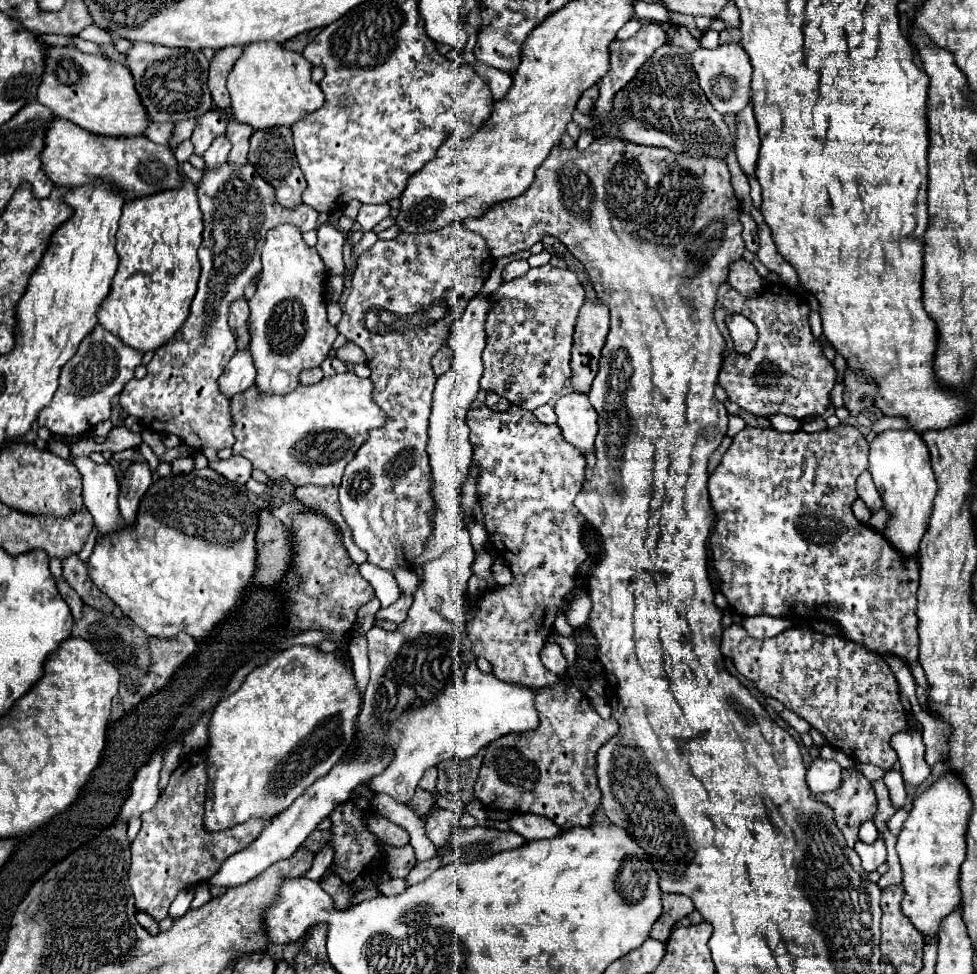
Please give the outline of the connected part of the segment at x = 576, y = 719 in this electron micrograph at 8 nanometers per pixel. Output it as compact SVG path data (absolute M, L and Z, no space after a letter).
M557 683L535 691L541 723L535 731L511 733L487 747L475 797L489 811L533 813L551 819L559 829L587 827L601 803L597 787L597 751L617 735L615 719L601 719L589 699L571 683Z

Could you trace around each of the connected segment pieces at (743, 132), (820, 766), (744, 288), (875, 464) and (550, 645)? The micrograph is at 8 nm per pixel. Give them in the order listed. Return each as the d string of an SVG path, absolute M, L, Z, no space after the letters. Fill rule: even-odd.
M749 103L739 115L735 115L735 123L737 123L737 145L735 145L735 153L737 153L737 161L743 169L743 173L753 175L755 173L755 163L757 163L757 153L759 153L759 133L757 133L757 121L753 115L753 103Z
M819 757L807 767L807 785L813 793L829 793L839 789L839 775L841 767L837 761L825 761Z
M745 259L733 261L733 265L729 267L727 281L735 291L739 291L745 297L757 297L757 293L763 291L763 277Z
M913 429L879 433L869 449L869 473L883 499L883 509L889 513L887 527L883 529L885 539L889 539L901 557L917 557L937 493L937 481L931 469L927 445Z
M547 639L545 645L543 645L541 663L555 675L561 675L567 669L567 661L565 661L565 657L561 653L561 647L553 639Z

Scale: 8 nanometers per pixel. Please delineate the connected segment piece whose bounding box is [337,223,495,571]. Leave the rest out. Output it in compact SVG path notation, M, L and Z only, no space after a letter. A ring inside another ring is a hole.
M451 223L439 231L419 233L419 235L397 235L391 241L377 241L357 259L357 269L351 281L351 293L343 307L343 317L337 325L337 331L359 345L367 355L367 365L371 369L373 383L373 401L385 411L387 421L381 429L369 431L369 441L361 445L355 459L347 465L343 481L339 487L341 513L353 531L353 541L369 555L369 563L379 565L387 571L393 567L411 567L413 559L419 557L425 549L425 541L431 531L431 467L427 463L427 421L431 411L431 393L435 387L431 357L449 337L449 327L457 321L459 313L465 311L465 305L477 295L477 289L487 281L495 259L489 257L485 239L479 233L465 229L461 223ZM433 305L443 305L447 313L435 321L421 327L403 327L403 329L377 329L377 307L393 313L397 319L405 319L417 313L425 313Z

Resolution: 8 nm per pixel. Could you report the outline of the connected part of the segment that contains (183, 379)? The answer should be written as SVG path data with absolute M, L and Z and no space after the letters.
M251 163L245 165L221 165L221 169L203 169L203 177L197 187L199 207L203 211L203 243L199 247L199 261L201 261L201 277L199 277L199 289L191 303L191 313L187 321L181 325L181 329L175 333L173 339L169 339L161 349L155 351L153 359L147 365L147 375L143 379L131 379L125 389L121 391L121 407L127 411L127 415L135 415L143 421L143 425L151 431L159 431L161 435L173 433L177 435L185 445L191 447L193 453L199 453L203 447L213 447L215 451L233 447L233 421L229 413L229 397L225 397L219 391L217 379L223 373L225 365L237 351L235 337L227 325L227 313L229 303L243 295L245 287L251 283L251 279L261 271L261 249L265 243L265 235L269 229L291 223L299 227L303 233L315 229L319 213L315 209L309 209L309 205L301 203L293 209L285 209L277 205L273 187L253 169Z

